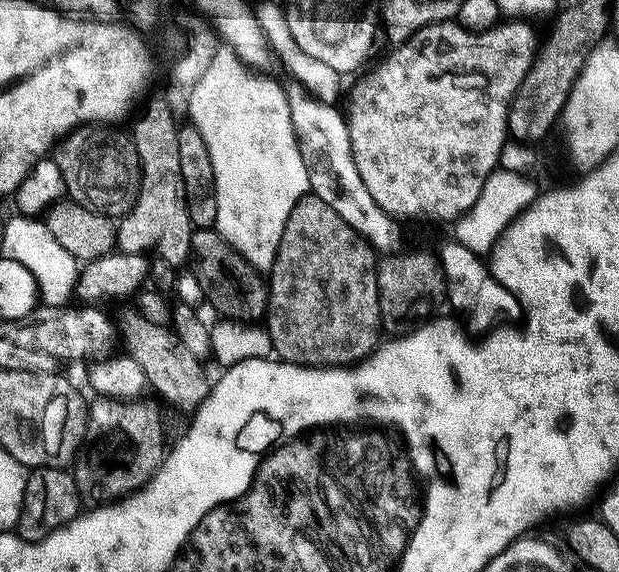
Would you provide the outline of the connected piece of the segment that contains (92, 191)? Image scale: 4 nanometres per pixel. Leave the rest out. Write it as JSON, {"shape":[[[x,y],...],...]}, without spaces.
{"shape":[[[87,124],[77,126],[70,131],[68,137],[59,138],[53,151],[54,163],[60,168],[60,176],[64,176],[66,194],[69,201],[78,202],[97,214],[107,216],[125,216],[136,204],[136,196],[142,183],[142,161],[136,152],[136,144],[129,133],[126,134],[114,124]]]}

